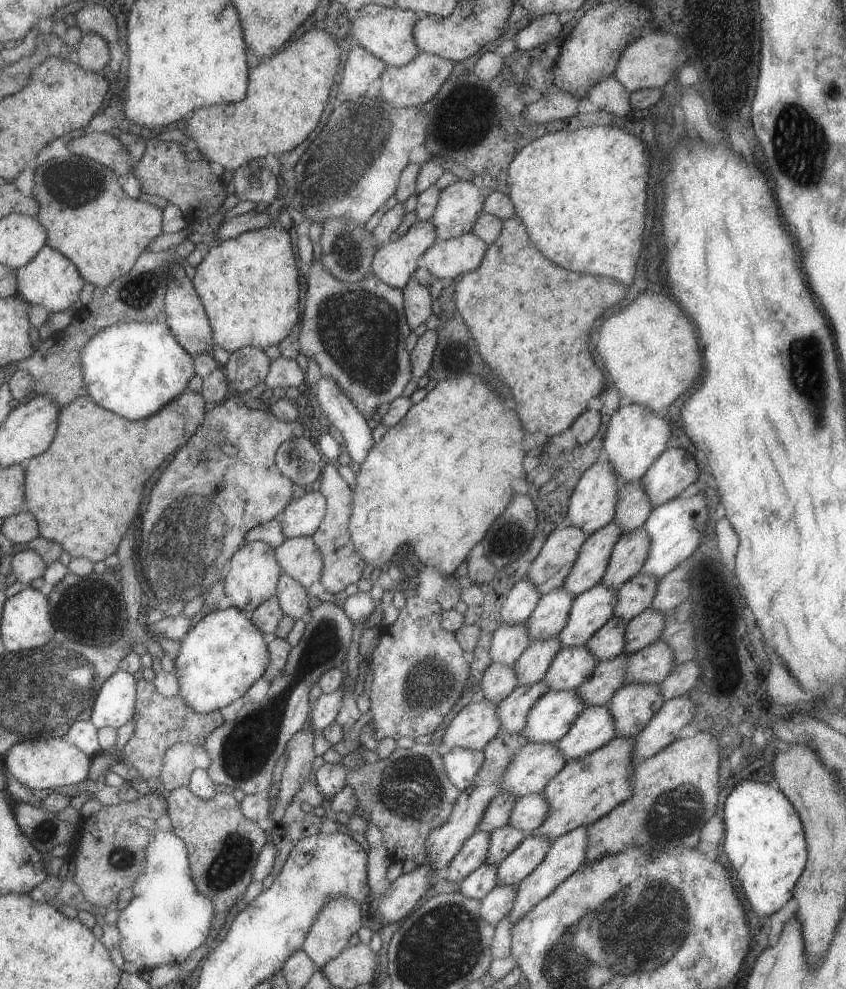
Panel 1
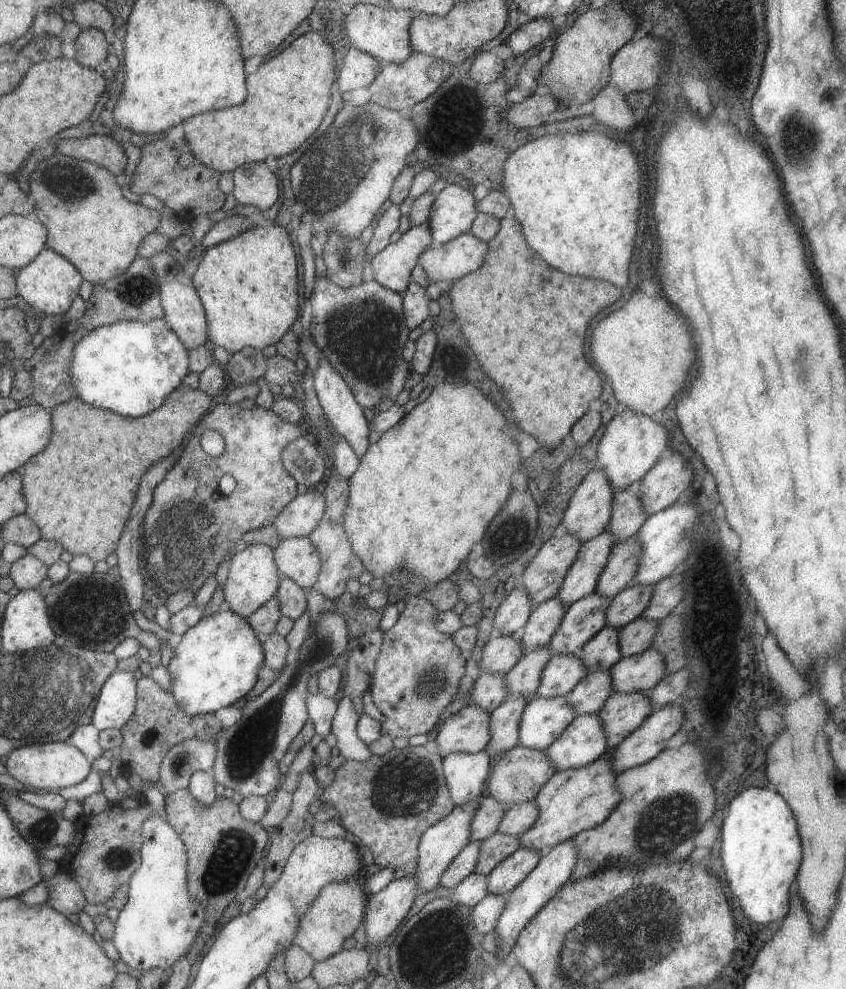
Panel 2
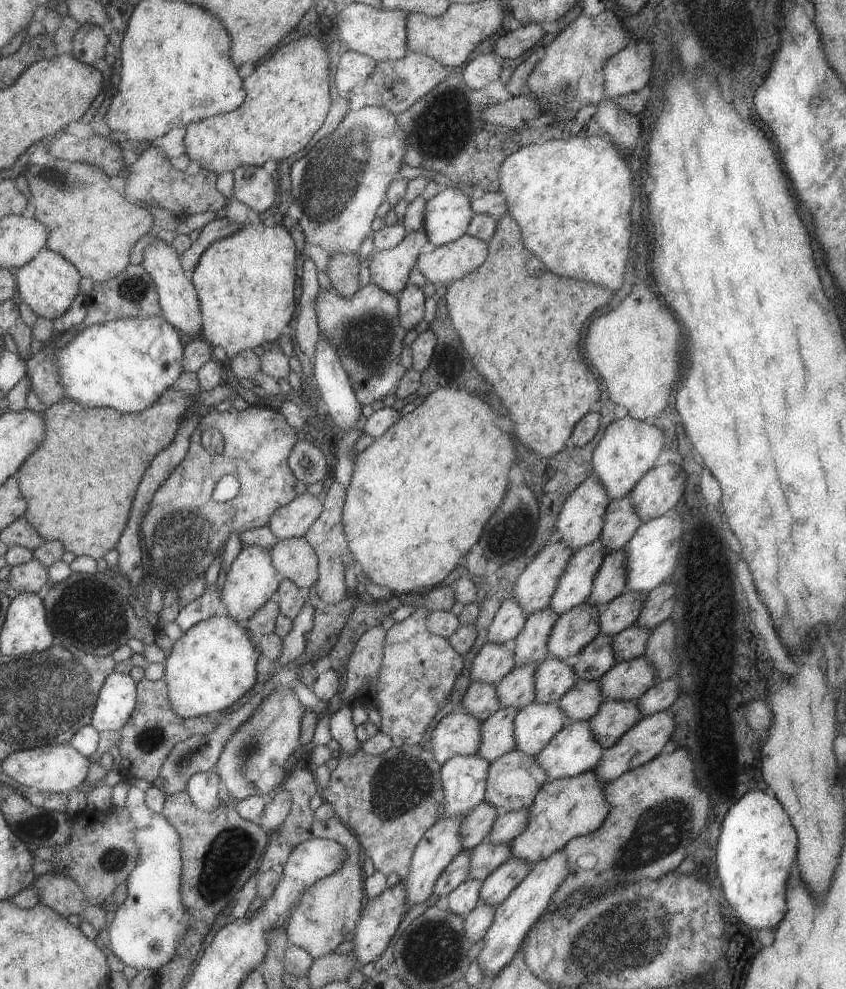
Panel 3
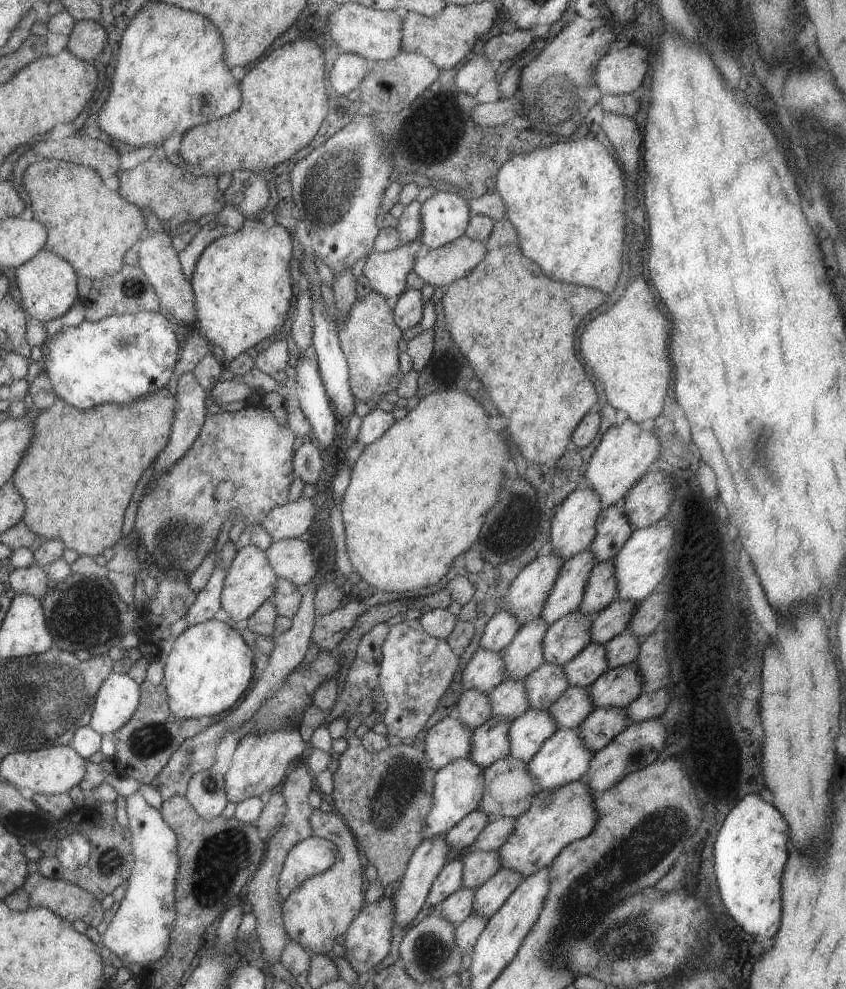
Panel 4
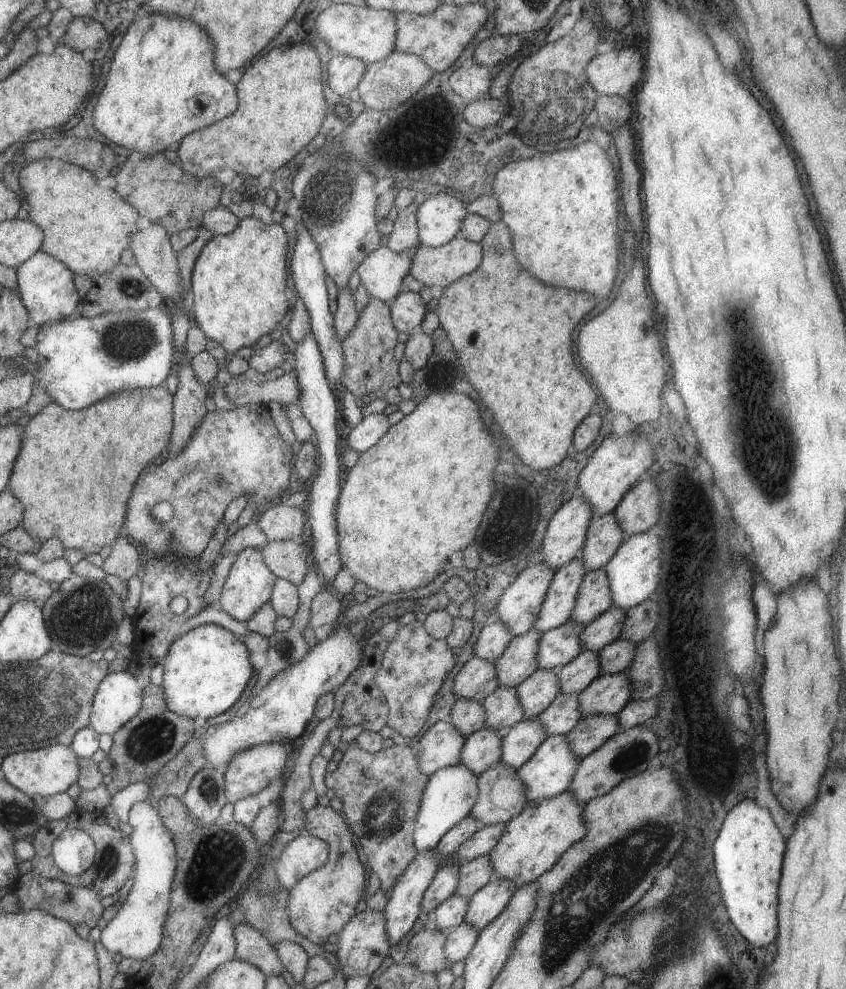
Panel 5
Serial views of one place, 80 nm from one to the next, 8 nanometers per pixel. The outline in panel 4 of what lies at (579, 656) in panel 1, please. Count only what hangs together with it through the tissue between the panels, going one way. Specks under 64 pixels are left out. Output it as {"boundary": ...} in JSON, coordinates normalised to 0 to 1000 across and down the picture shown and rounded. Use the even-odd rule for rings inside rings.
{"boundary":[[[641,670],[618,686],[625,716],[645,718],[673,695],[664,673]]]}

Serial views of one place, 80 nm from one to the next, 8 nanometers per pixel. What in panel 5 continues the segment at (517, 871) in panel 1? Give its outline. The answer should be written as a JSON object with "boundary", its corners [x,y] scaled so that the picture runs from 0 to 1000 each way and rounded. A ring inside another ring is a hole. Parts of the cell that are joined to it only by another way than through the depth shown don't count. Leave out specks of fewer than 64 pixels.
{"boundary":[[[583,888],[576,892],[571,898],[566,898],[554,908],[552,922],[550,922],[550,934],[569,942],[599,916],[609,900],[609,894],[597,888]]]}

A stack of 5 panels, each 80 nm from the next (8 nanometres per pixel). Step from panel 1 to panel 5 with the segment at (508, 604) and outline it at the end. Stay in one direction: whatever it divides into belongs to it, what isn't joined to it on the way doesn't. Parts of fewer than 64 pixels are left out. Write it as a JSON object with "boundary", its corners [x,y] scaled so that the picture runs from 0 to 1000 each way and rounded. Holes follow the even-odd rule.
{"boundary":[[[584,627],[583,630],[576,631],[566,639],[559,655],[559,663],[585,671],[604,647],[604,639],[597,635],[597,631],[592,631],[590,627]]]}

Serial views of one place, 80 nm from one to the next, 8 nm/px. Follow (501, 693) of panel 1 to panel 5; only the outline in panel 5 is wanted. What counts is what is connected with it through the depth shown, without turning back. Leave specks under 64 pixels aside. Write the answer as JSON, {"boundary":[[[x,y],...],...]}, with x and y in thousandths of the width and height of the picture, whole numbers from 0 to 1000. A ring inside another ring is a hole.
{"boundary":[[[540,706],[538,712],[533,714],[532,730],[547,746],[567,738],[573,730],[573,720],[571,720],[569,709],[561,710],[561,708]]]}

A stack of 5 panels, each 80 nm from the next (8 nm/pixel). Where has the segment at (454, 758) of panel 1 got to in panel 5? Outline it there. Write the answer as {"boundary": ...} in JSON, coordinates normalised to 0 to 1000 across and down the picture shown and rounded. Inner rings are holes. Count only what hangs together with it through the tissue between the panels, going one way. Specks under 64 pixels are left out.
{"boundary":[[[538,772],[528,777],[521,777],[506,786],[502,797],[498,801],[495,818],[491,823],[491,834],[487,840],[487,851],[491,861],[509,859],[517,851],[550,825],[564,808],[564,785],[554,781],[547,772]]]}

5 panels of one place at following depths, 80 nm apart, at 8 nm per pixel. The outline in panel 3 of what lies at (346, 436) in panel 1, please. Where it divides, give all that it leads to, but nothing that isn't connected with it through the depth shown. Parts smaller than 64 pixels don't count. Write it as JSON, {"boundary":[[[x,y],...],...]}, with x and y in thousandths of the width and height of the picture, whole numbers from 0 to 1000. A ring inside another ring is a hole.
{"boundary":[[[378,338],[378,343],[372,349],[370,369],[370,382],[372,383],[372,390],[377,394],[377,402],[384,407],[387,419],[396,428],[396,431],[410,437],[410,435],[420,435],[427,430],[429,422],[427,420],[427,410],[422,405],[417,392],[415,391],[413,380],[404,371],[401,361],[397,359],[396,353],[384,346],[383,339]]]}

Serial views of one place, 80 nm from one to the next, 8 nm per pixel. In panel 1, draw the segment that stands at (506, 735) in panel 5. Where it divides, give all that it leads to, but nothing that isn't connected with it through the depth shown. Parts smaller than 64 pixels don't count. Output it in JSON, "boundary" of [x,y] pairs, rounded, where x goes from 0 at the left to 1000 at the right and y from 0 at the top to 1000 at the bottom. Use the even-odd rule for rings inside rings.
{"boundary":[[[682,695],[661,700],[648,699],[630,710],[616,742],[624,751],[654,752],[673,739],[689,718]]]}

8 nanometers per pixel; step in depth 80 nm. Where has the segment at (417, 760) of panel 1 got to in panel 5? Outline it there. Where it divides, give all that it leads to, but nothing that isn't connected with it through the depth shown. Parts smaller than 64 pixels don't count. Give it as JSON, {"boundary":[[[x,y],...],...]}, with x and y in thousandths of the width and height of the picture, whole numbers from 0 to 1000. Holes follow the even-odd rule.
{"boundary":[[[415,748],[410,752],[410,758],[401,768],[398,777],[394,781],[384,781],[382,789],[384,796],[392,799],[396,806],[403,810],[407,830],[416,845],[424,849],[439,881],[448,888],[448,902],[461,901],[470,892],[483,872],[491,868],[487,840],[491,834],[491,823],[493,823],[498,810],[498,801],[500,801],[505,789],[506,786],[495,781],[493,764],[486,760],[483,754],[465,753],[443,761],[434,761],[424,758],[420,748]]]}

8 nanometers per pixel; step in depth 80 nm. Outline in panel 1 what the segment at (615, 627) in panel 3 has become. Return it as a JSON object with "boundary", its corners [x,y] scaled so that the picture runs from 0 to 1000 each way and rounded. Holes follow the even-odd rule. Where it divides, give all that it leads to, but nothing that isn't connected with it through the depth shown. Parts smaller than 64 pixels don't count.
{"boundary":[[[758,577],[743,584],[736,593],[727,599],[727,613],[725,613],[723,623],[734,625],[736,629],[751,625],[760,617],[768,614],[775,601],[775,590],[772,582],[760,580]]]}

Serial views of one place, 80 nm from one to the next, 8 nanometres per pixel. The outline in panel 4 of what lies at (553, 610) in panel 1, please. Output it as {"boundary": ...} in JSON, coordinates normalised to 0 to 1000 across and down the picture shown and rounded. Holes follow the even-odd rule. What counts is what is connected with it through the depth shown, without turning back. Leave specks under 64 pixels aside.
{"boundary":[[[637,624],[615,633],[592,663],[597,686],[616,688],[642,670],[639,647],[647,635]]]}

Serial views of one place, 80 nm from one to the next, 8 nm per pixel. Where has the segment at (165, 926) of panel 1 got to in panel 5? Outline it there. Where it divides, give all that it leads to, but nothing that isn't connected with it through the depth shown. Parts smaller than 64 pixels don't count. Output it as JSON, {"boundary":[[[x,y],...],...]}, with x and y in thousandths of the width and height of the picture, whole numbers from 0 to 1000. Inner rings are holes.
{"boundary":[[[173,809],[161,810],[155,815],[151,833],[157,838],[152,850],[160,870],[160,889],[145,916],[119,940],[117,956],[126,962],[128,966],[139,965],[145,970],[156,969],[167,973],[176,969],[190,954],[202,892],[207,885],[208,860],[202,843],[195,839],[183,816],[176,814]]]}

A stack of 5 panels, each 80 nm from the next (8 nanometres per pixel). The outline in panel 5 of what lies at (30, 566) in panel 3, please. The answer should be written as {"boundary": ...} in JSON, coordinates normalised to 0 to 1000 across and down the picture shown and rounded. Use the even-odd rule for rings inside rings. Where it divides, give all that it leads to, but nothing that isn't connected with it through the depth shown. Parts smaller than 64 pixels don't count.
{"boundary":[[[24,575],[11,583],[11,590],[6,598],[12,601],[17,608],[37,607],[46,616],[61,601],[59,590],[53,588],[51,584]]]}

